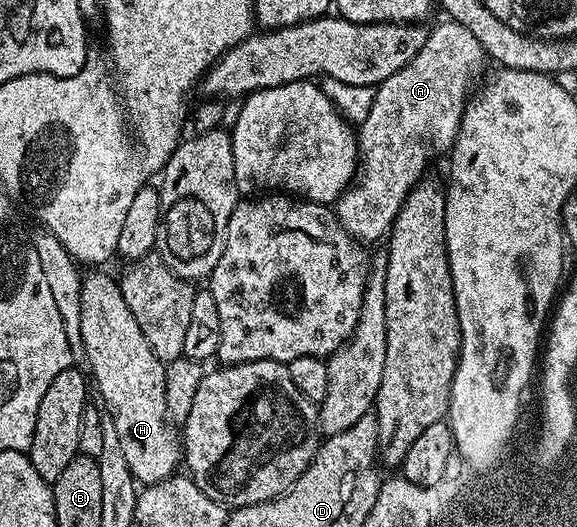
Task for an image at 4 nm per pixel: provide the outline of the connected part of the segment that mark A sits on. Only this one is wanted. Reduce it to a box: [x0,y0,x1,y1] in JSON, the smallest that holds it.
[335,18,487,242]

